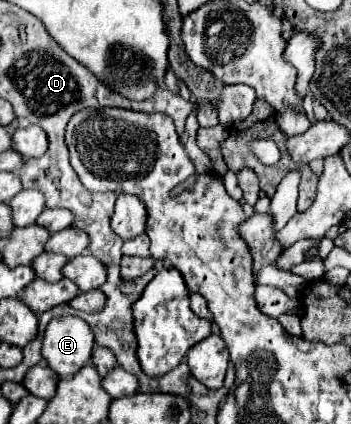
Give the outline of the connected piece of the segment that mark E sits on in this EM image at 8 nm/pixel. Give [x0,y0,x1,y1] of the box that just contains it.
[43,318,93,380]

